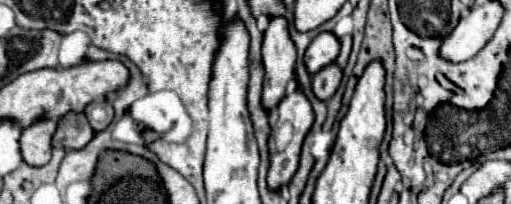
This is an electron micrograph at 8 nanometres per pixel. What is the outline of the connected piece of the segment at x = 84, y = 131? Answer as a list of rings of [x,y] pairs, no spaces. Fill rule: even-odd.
[[[67,113],[59,119],[53,143],[65,149],[83,149],[93,137],[95,131],[91,129],[85,113]]]

